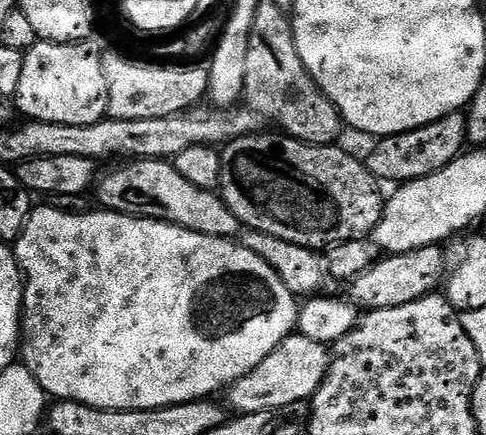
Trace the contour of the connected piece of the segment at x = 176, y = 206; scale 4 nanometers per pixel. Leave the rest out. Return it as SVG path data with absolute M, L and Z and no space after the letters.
M139 159L127 164L97 180L96 191L98 187L98 199L102 202L99 204L105 210L138 215L141 219L163 219L165 223L221 239L237 236L239 221L217 190L205 191L192 185L192 181L176 173L173 162L164 159Z

